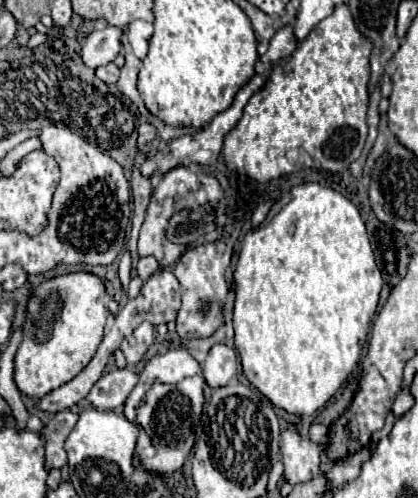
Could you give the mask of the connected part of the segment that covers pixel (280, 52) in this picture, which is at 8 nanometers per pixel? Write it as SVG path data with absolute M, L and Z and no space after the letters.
M285 25L283 29L279 29L279 33L275 33L275 37L269 43L269 51L267 55L261 57L261 61L267 63L279 63L281 59L287 59L295 49L297 49L297 39L293 33L293 25Z

